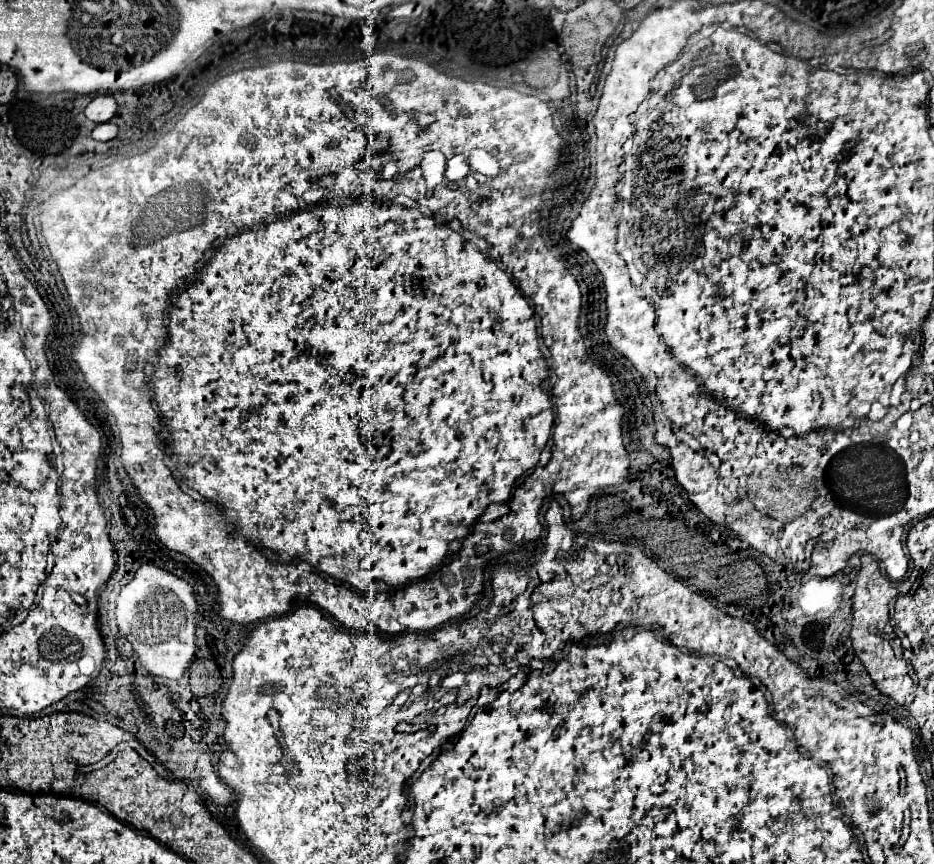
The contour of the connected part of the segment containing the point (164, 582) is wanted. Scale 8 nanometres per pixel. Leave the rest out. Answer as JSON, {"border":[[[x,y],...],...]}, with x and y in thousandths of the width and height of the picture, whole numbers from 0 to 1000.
{"border":[[[162,653],[149,655],[149,660],[145,662],[145,669],[130,683],[123,701],[125,722],[136,725],[130,731],[140,731],[134,738],[140,743],[142,755],[149,759],[151,769],[162,780],[175,782],[181,787],[192,787],[209,762],[209,711],[211,711],[211,694],[202,674]]]}

